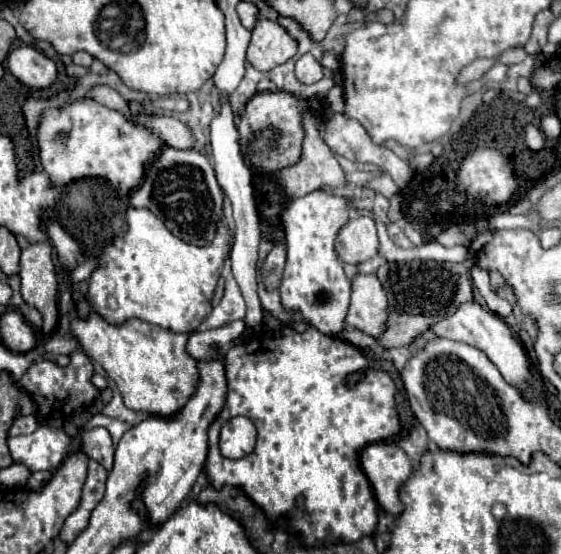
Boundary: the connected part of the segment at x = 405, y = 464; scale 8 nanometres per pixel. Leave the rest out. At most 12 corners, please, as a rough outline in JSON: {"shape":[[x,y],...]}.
{"shape":[[390,440],[360,452],[378,504],[398,516],[400,488],[414,472]]}

